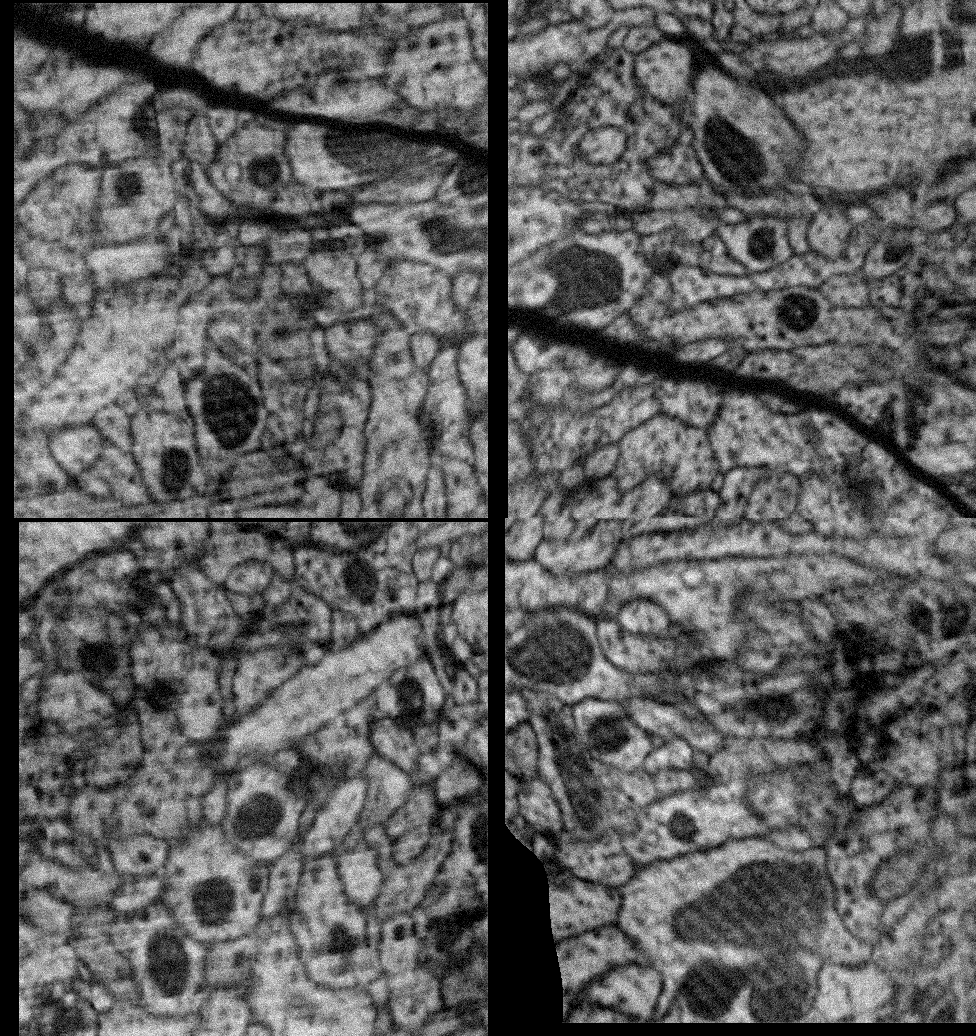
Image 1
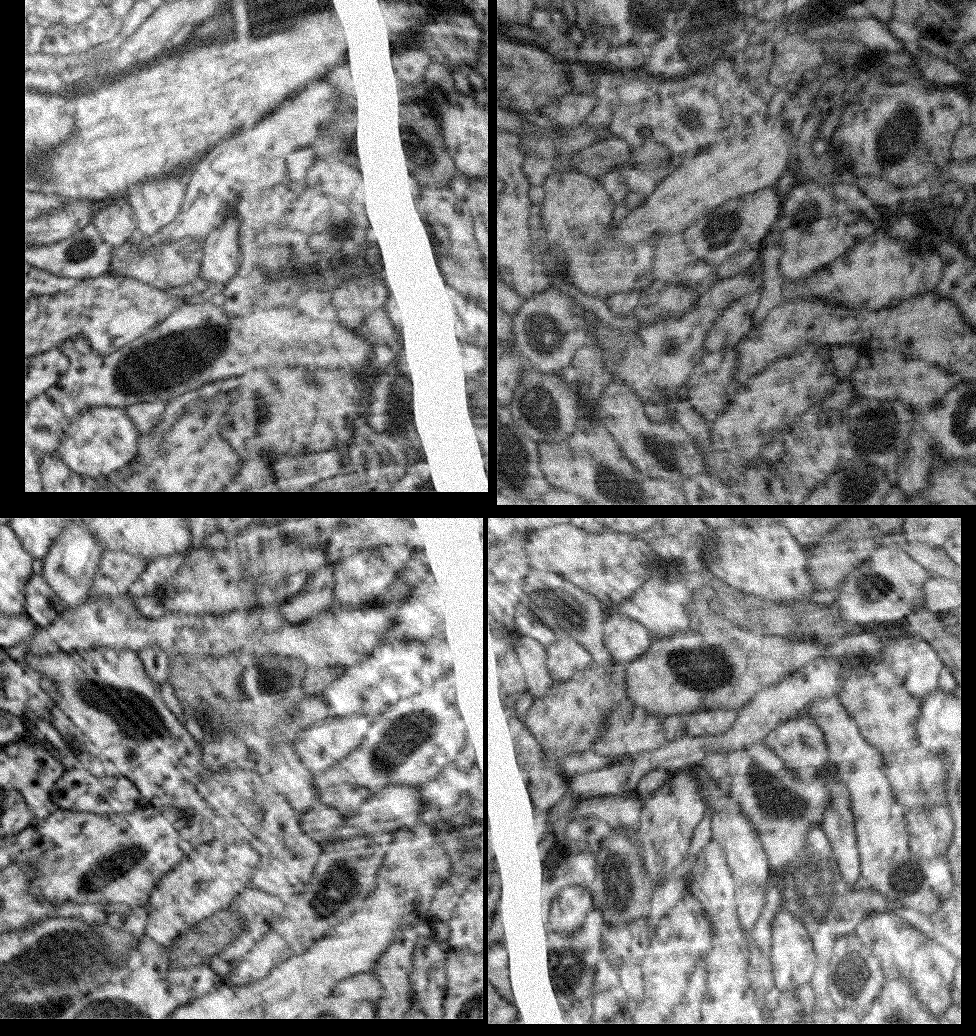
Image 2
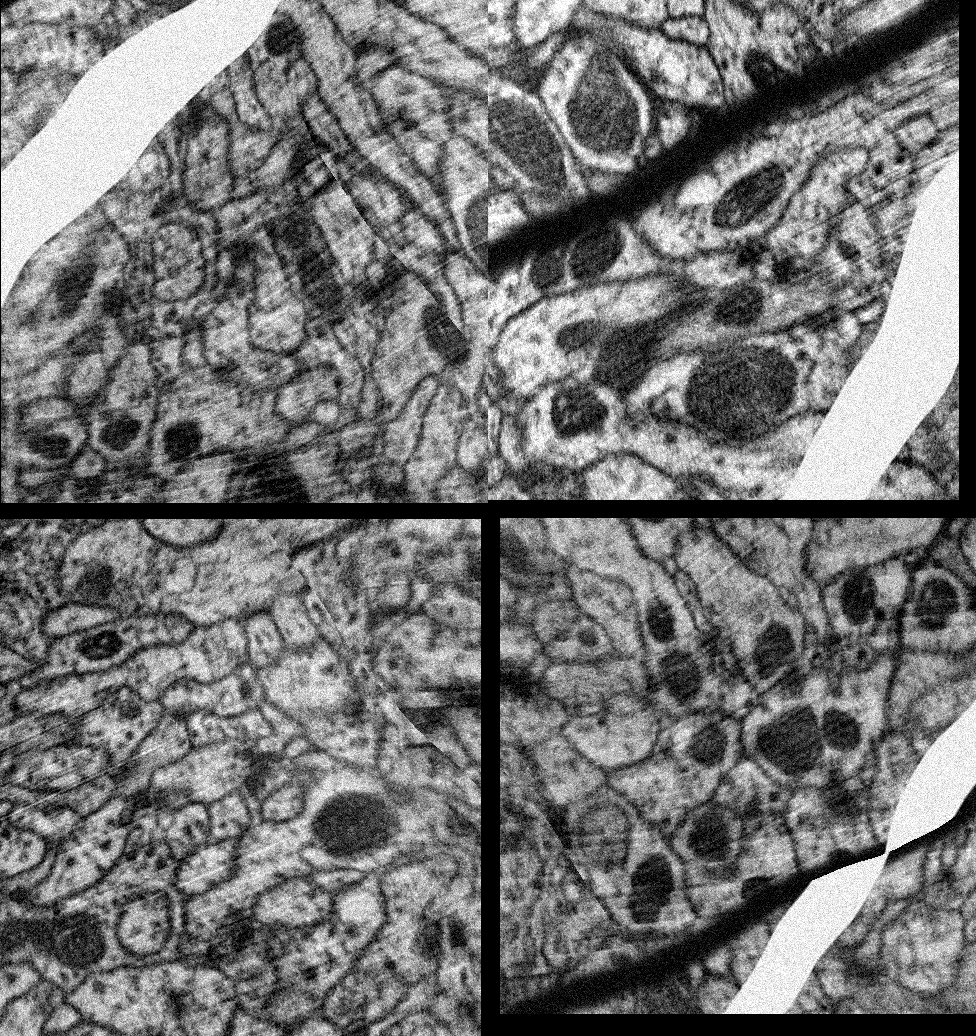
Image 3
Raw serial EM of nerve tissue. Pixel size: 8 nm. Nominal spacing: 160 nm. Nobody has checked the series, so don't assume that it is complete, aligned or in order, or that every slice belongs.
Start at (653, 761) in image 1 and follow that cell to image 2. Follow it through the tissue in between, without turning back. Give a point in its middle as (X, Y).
(13, 816)

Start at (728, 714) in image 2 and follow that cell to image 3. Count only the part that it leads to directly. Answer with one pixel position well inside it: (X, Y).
(301, 84)

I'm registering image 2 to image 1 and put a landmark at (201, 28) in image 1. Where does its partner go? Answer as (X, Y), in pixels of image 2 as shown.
(539, 530)

